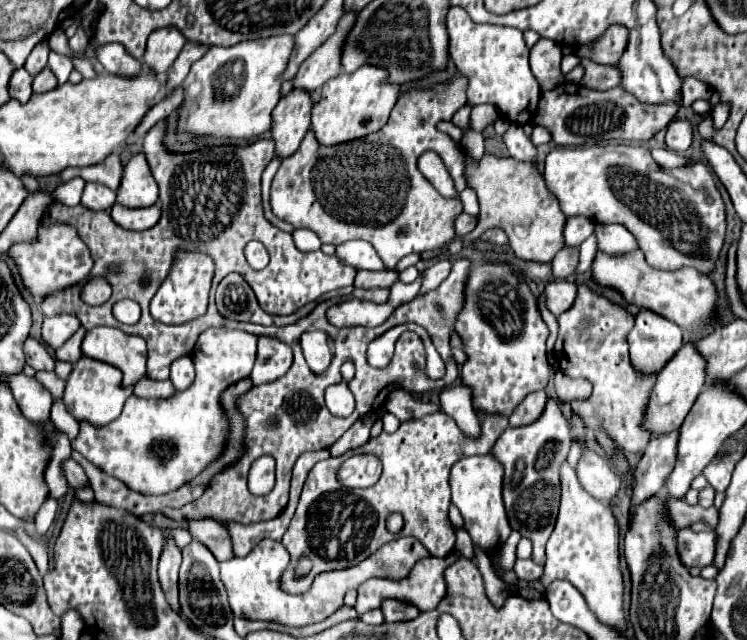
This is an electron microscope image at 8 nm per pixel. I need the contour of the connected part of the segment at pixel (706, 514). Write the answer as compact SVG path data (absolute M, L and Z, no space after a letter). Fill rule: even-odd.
M667 500L667 516L671 516L671 524L675 524L677 530L689 528L693 522L707 522L711 528L717 526L717 510L701 508L701 506L689 506L685 500Z

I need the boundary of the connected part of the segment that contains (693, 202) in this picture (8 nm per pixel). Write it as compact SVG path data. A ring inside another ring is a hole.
M609 144L591 148L555 148L553 152L547 154L543 176L547 188L559 198L561 210L567 216L581 214L601 224L607 222L623 224L635 236L639 248L645 252L647 264L651 264L653 268L679 270L691 266L703 274L709 274L715 268L717 256L723 248L727 224L725 224L725 206L707 164L695 162L683 168L667 170L655 164L649 148L645 146Z

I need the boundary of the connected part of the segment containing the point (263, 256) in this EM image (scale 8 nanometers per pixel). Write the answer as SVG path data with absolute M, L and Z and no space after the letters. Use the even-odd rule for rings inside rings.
M249 242L245 246L245 258L247 258L249 266L255 268L255 270L261 270L269 264L269 254L267 254L265 246L259 244L259 242Z

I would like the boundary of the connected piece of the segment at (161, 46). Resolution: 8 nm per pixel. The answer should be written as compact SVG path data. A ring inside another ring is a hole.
M159 28L147 40L147 52L143 54L143 64L147 66L147 70L157 72L157 76L161 76L175 62L183 44L185 38L175 28Z

